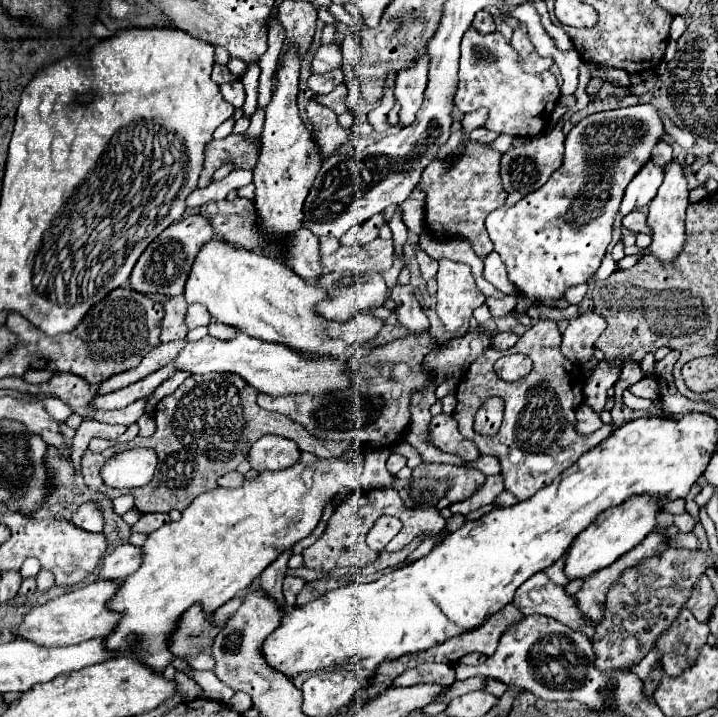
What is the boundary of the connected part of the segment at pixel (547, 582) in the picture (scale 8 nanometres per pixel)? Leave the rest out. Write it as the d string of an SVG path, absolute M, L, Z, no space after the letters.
M543 571L529 577L515 593L515 607L519 607L525 615L545 615L553 617L581 633L589 639L593 637L595 623L585 623L581 613L577 611L575 599L567 597L563 587L555 585Z

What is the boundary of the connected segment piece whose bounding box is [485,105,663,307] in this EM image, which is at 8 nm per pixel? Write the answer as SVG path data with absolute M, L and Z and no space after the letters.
M635 105L615 111L601 111L581 119L565 139L565 159L557 173L537 191L525 195L513 207L501 207L487 215L487 233L507 267L509 281L519 293L535 299L539 305L555 307L555 301L565 299L565 291L585 283L601 265L607 245L611 243L615 215L623 199L627 181L635 177L639 165L651 157L653 147L663 135L663 123L653 105Z

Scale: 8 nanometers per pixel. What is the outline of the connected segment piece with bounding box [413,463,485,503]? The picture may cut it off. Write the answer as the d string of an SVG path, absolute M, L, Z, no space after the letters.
M421 463L417 469L413 469L413 479L419 477L433 477L441 481L453 483L453 487L447 491L447 499L451 503L469 499L485 481L485 475L475 469L467 469L465 465L441 465L441 463Z

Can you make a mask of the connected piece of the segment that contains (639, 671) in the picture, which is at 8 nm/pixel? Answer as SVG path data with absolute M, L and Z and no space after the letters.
M655 647L655 649L651 649L651 653L649 653L639 665L633 665L631 671L643 679L643 677L647 677L647 673L651 673L651 669L653 669L659 661L661 661L661 655L659 655L659 651L657 651L657 647Z

